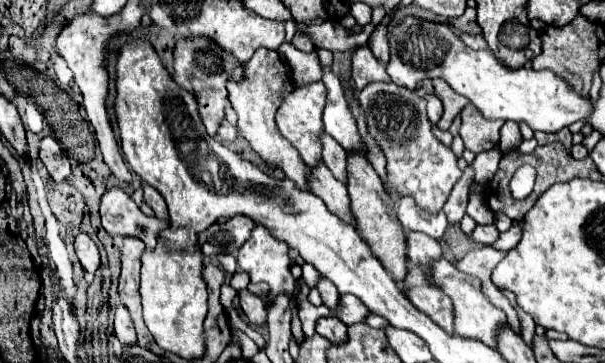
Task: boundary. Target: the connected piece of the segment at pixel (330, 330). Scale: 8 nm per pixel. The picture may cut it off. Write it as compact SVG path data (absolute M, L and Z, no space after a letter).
M325 316L317 320L317 334L331 340L333 344L343 344L347 340L347 326L335 316Z

